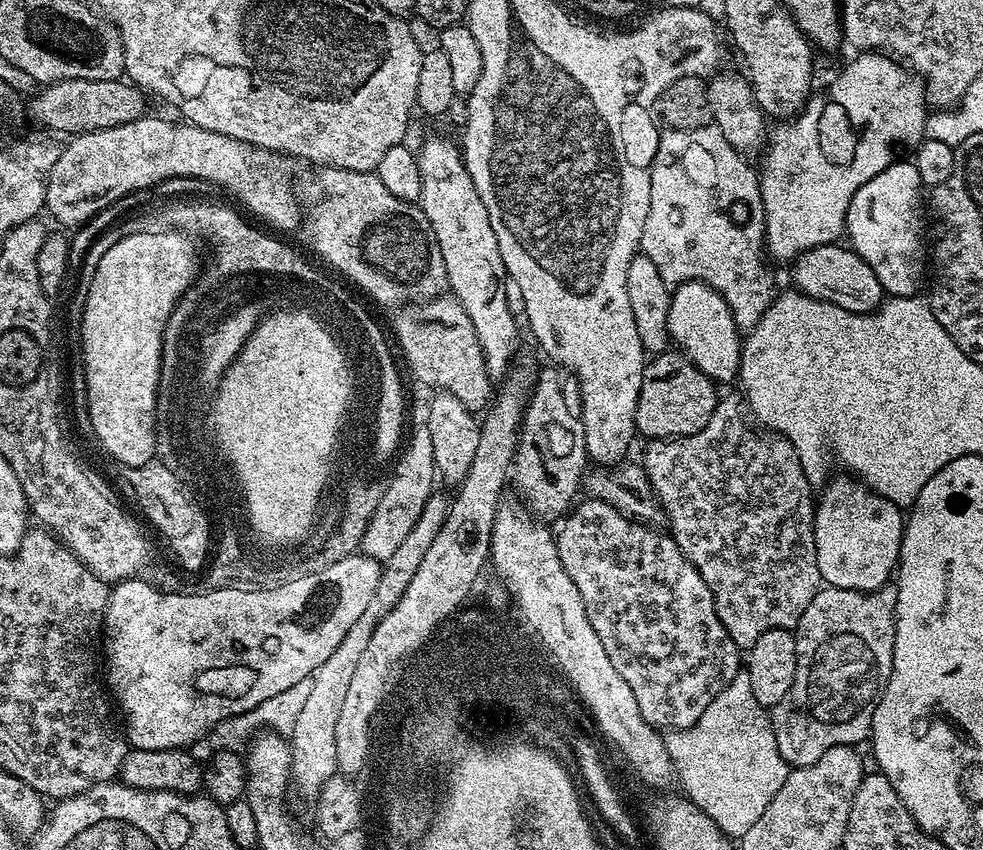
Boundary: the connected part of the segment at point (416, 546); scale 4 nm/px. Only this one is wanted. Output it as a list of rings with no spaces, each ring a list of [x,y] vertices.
[[[440,490],[433,491],[432,496],[422,506],[422,515],[418,517],[418,522],[414,522],[414,530],[410,530],[409,536],[398,545],[398,550],[390,554],[390,558],[383,561],[380,569],[380,585],[374,592],[374,598],[370,598],[366,611],[359,616],[354,626],[350,626],[350,631],[342,642],[338,642],[338,650],[318,666],[318,670],[312,675],[312,687],[307,695],[303,709],[299,711],[292,726],[290,743],[292,745],[292,784],[308,798],[314,798],[320,792],[320,788],[331,776],[337,775],[336,755],[334,754],[334,733],[338,726],[338,713],[342,710],[346,693],[350,686],[350,681],[354,670],[358,667],[358,658],[362,658],[362,650],[366,650],[367,644],[377,624],[402,598],[406,586],[414,578],[418,566],[422,566],[422,558],[426,550],[434,543],[434,538],[438,538],[438,530],[442,530],[442,524],[446,522],[449,497],[444,497]]]

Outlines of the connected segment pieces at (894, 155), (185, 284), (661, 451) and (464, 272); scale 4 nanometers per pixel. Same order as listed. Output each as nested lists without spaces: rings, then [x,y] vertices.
[[[860,52],[857,60],[852,60],[832,81],[828,84],[828,89],[819,96],[813,95],[809,99],[806,107],[793,116],[790,120],[781,120],[769,131],[767,136],[767,145],[763,149],[762,159],[764,165],[759,165],[758,175],[760,177],[760,189],[762,190],[762,202],[764,203],[764,242],[766,252],[773,261],[788,260],[795,261],[796,257],[804,252],[814,250],[823,244],[836,244],[839,236],[845,235],[845,224],[847,222],[847,211],[850,208],[850,202],[858,194],[858,190],[862,190],[862,186],[866,186],[866,182],[870,182],[870,178],[874,178],[878,174],[882,174],[882,170],[886,170],[891,164],[897,163],[898,158],[904,151],[914,150],[920,145],[920,141],[925,139],[924,127],[930,115],[930,105],[924,99],[924,85],[919,79],[901,61],[885,56],[882,52]]]
[[[145,230],[142,232],[135,232],[134,234],[130,234],[126,238],[122,238],[118,242],[114,242],[114,246],[110,246],[110,250],[106,250],[102,254],[102,258],[98,261],[98,270],[94,270],[94,278],[90,278],[90,290],[86,294],[86,306],[84,307],[84,313],[82,314],[82,318],[80,319],[80,323],[78,325],[78,331],[80,331],[80,352],[84,355],[84,392],[88,395],[88,420],[92,423],[92,432],[94,435],[100,439],[100,444],[105,448],[106,451],[109,452],[110,455],[113,456],[114,459],[117,460],[118,463],[124,464],[123,467],[125,469],[133,468],[134,466],[142,466],[146,462],[150,462],[156,456],[156,448],[155,448],[155,424],[156,424],[156,392],[159,390],[159,368],[160,368],[160,360],[163,358],[163,334],[164,327],[166,326],[166,322],[172,316],[172,312],[175,310],[176,305],[180,303],[180,296],[183,295],[184,291],[187,290],[188,287],[192,286],[194,281],[197,279],[198,270],[196,267],[199,266],[200,260],[196,257],[196,244],[191,240],[193,237],[189,235],[187,231],[184,230],[171,230],[172,232],[151,232],[151,230]]]
[[[721,399],[717,403],[710,422],[706,422],[706,426],[702,426],[702,430],[698,430],[698,434],[679,436],[677,440],[651,441],[647,445],[649,448],[644,452],[642,467],[652,487],[652,495],[656,497],[656,501],[664,509],[666,524],[672,527],[670,529],[672,539],[676,541],[685,558],[698,570],[698,574],[702,574],[702,582],[706,582],[706,586],[714,598],[714,610],[718,614],[722,626],[726,626],[726,634],[730,634],[730,638],[741,650],[747,650],[752,648],[754,642],[758,642],[758,638],[762,638],[762,634],[766,634],[767,631],[775,628],[795,629],[802,614],[806,614],[806,608],[813,601],[814,594],[820,591],[822,581],[818,570],[818,558],[814,550],[814,522],[812,521],[814,485],[809,482],[802,470],[802,462],[798,458],[796,447],[782,434],[759,436],[755,432],[757,429],[746,419],[746,412],[741,401],[737,400]]]
[[[432,136],[416,152],[418,170],[422,178],[422,190],[418,201],[421,210],[430,218],[430,226],[434,226],[434,238],[438,238],[438,250],[442,250],[442,262],[446,262],[446,278],[451,295],[455,296],[466,310],[470,322],[474,322],[474,332],[478,334],[478,342],[482,346],[482,354],[486,358],[488,377],[493,382],[500,382],[508,375],[514,357],[517,355],[516,339],[520,332],[516,329],[518,317],[510,312],[506,302],[506,284],[508,271],[502,262],[502,250],[498,250],[498,238],[494,234],[494,226],[490,226],[490,214],[486,214],[486,202],[478,198],[478,190],[474,190],[474,178],[464,165],[464,153],[452,140],[444,136]]]

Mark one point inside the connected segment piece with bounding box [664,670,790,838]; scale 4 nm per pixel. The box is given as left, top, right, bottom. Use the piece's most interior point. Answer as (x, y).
(729, 764)

